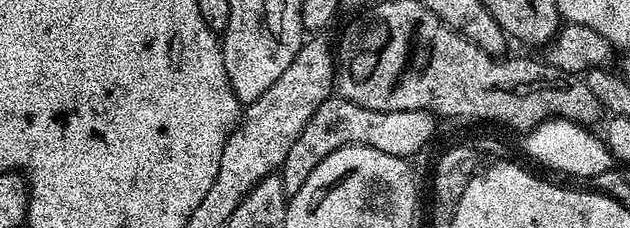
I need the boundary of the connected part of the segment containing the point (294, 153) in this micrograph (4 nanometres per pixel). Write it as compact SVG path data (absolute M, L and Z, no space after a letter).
M333 96L306 120L306 128L298 132L298 140L294 140L290 152L286 152L284 165L280 167L278 176L282 180L285 194L291 196L306 184L310 172L330 156L330 152L338 152L343 146L376 146L378 152L386 152L390 156L398 156L409 160L432 138L436 130L437 119L426 110L403 110L402 112L374 112L370 108L362 108L350 100Z

